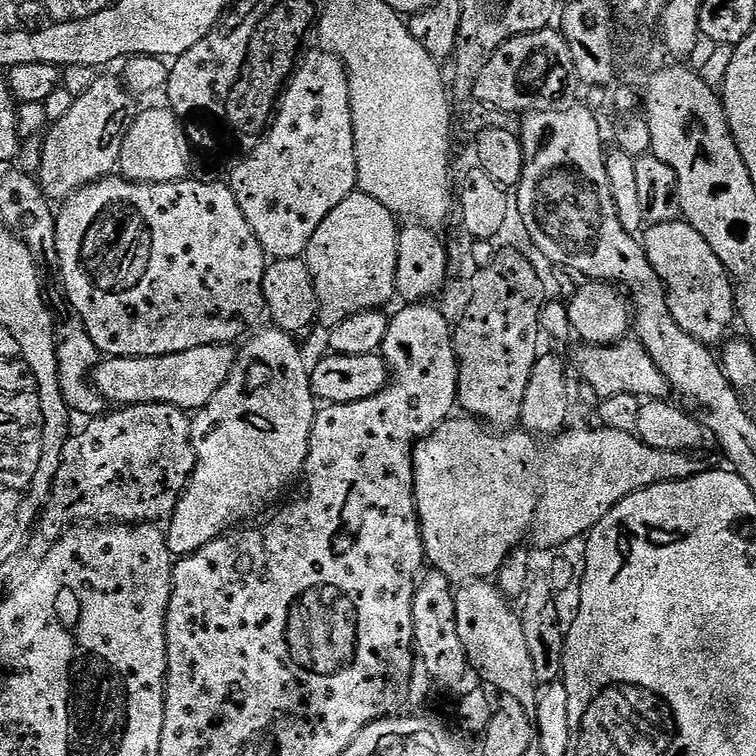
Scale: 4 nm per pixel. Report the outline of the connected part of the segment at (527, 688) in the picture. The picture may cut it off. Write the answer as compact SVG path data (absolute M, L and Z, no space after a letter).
M491 579L470 580L459 585L455 594L458 638L462 638L469 669L475 675L477 672L489 689L497 688L497 693L515 698L530 710L535 709L542 682L536 676L535 663L526 646L519 611L508 605L511 604L509 597Z

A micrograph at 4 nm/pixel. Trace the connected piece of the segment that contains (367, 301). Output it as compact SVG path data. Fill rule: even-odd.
M359 190L352 192L314 230L314 238L310 238L308 248L302 259L308 263L310 278L314 278L314 290L318 294L319 323L325 324L325 329L331 330L338 322L350 318L359 312L371 308L383 309L384 304L394 300L396 296L396 271L398 270L398 238L400 228L397 217L382 202L370 198Z

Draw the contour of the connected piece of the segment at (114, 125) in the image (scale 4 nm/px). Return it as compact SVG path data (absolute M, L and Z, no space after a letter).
M97 75L90 90L73 99L70 114L49 127L52 129L48 137L40 144L38 165L40 188L49 198L63 201L79 188L103 180L117 171L123 138L134 116L132 99L133 93L126 90L119 79L116 81L112 76Z

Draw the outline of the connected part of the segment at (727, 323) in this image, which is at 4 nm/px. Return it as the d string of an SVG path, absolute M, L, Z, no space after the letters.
M677 218L651 225L643 233L642 243L648 261L664 281L674 322L678 322L678 326L682 326L682 330L695 340L709 346L719 345L729 335L727 332L732 328L732 320L734 324L738 316L736 290L726 266L722 266L718 254L710 250L710 242L706 242L706 238L702 238L702 234L698 234L687 220Z

